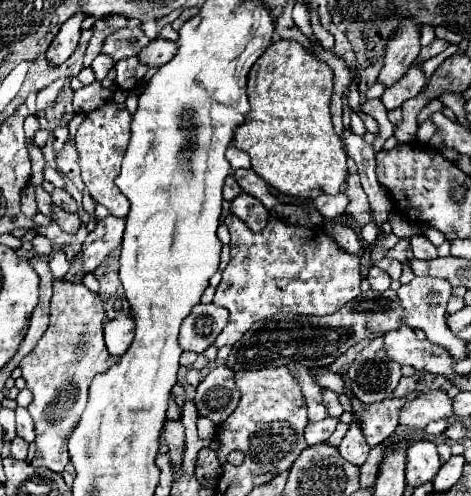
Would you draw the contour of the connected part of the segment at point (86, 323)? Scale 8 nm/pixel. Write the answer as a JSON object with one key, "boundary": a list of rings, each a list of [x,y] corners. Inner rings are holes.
{"boundary":[[[56,280],[54,282],[54,296],[50,302],[50,326],[44,332],[44,336],[40,338],[40,342],[36,344],[36,348],[20,362],[22,368],[22,378],[26,380],[28,390],[34,394],[32,404],[28,406],[28,412],[36,424],[36,456],[32,460],[32,466],[42,466],[54,472],[62,472],[66,468],[66,464],[70,464],[70,454],[68,454],[68,438],[70,432],[74,432],[84,408],[86,408],[86,400],[88,400],[88,388],[90,382],[96,374],[106,372],[106,368],[110,368],[116,360],[110,358],[110,354],[106,352],[104,342],[104,322],[106,322],[106,312],[102,306],[102,300],[98,294],[90,292],[86,286],[70,286],[64,280]]]}

